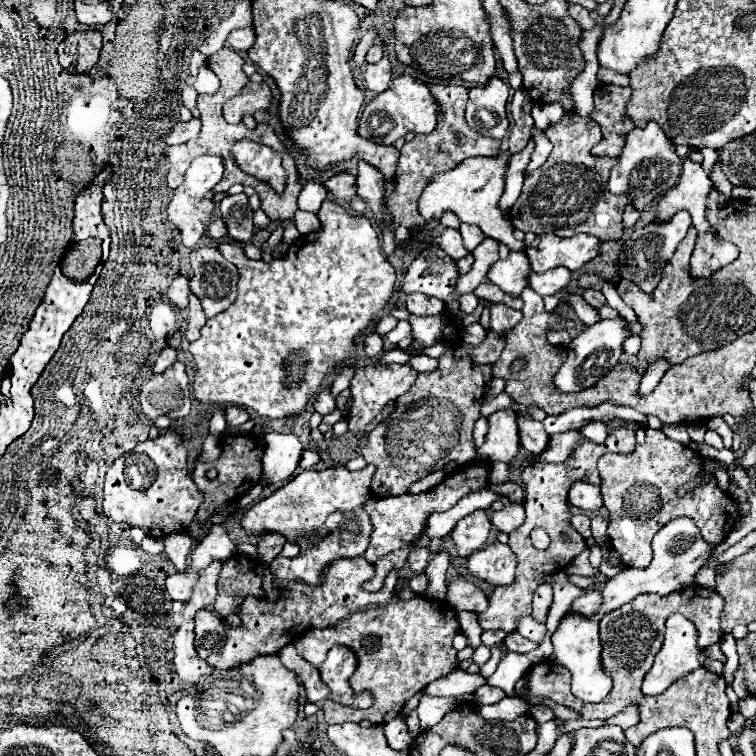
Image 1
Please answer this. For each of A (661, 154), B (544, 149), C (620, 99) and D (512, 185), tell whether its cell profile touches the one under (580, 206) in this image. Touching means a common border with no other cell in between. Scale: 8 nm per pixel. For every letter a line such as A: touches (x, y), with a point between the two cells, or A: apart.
A: touches (609, 190)
B: touches (547, 156)
C: touches (599, 141)
D: touches (518, 197)

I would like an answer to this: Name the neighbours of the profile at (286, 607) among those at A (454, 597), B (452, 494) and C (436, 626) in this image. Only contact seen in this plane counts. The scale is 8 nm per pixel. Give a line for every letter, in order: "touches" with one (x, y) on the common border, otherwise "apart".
A: apart
B: touches (368, 561)
C: touches (342, 619)

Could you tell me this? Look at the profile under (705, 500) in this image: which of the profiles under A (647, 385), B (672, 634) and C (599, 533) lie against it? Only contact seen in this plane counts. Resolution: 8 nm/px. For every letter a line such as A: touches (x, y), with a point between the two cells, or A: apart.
A: apart
B: apart
C: touches (606, 533)

